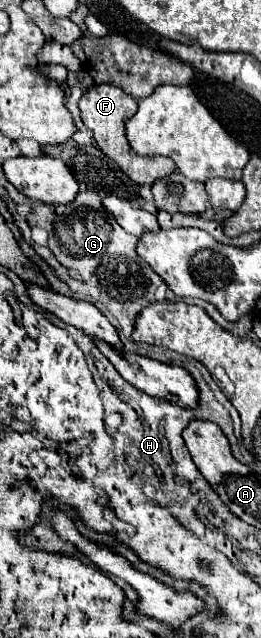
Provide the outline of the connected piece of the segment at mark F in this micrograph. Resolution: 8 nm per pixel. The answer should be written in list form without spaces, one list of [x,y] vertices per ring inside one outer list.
[[[99,84],[93,86],[91,90],[87,90],[79,102],[79,110],[81,110],[81,120],[83,124],[93,130],[93,138],[97,142],[97,146],[111,158],[115,160],[121,170],[137,184],[147,184],[151,186],[157,178],[163,178],[167,174],[171,174],[175,170],[175,162],[171,158],[165,156],[141,156],[135,154],[133,148],[129,148],[127,136],[125,136],[125,122],[137,112],[137,98],[129,96],[123,88],[117,86],[109,86],[109,84]]]

